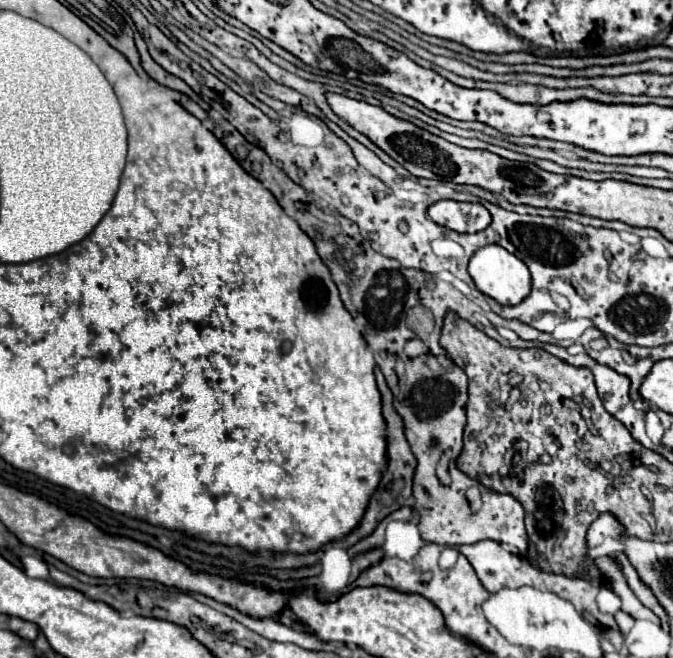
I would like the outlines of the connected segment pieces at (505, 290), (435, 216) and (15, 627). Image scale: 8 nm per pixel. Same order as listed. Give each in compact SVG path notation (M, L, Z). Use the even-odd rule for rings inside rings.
M485 245L479 251L475 251L469 261L469 275L473 277L481 293L493 297L501 305L517 305L531 291L531 275L529 275L527 265L519 257L503 249L501 245Z
M437 201L429 207L429 217L457 233L474 234L483 231L491 223L491 213L481 203Z
M11 617L9 619L9 629L13 633L17 633L21 639L25 641L35 641L35 637L39 635L39 627L35 623L29 623L29 621L23 621L23 619L17 619L17 617Z

